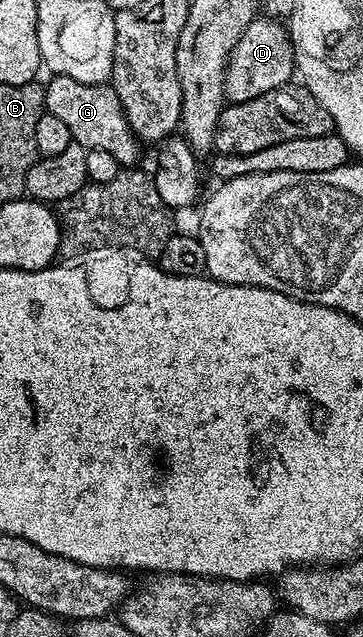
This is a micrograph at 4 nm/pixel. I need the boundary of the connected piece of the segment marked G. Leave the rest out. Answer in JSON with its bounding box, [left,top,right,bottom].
[43,75,141,169]

